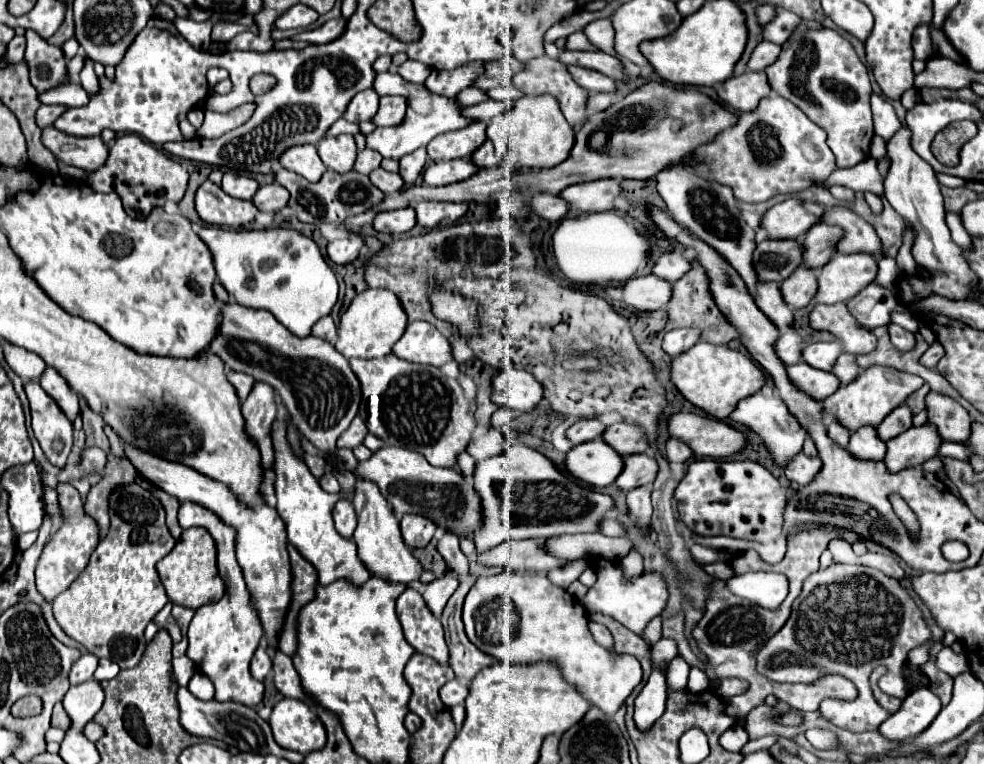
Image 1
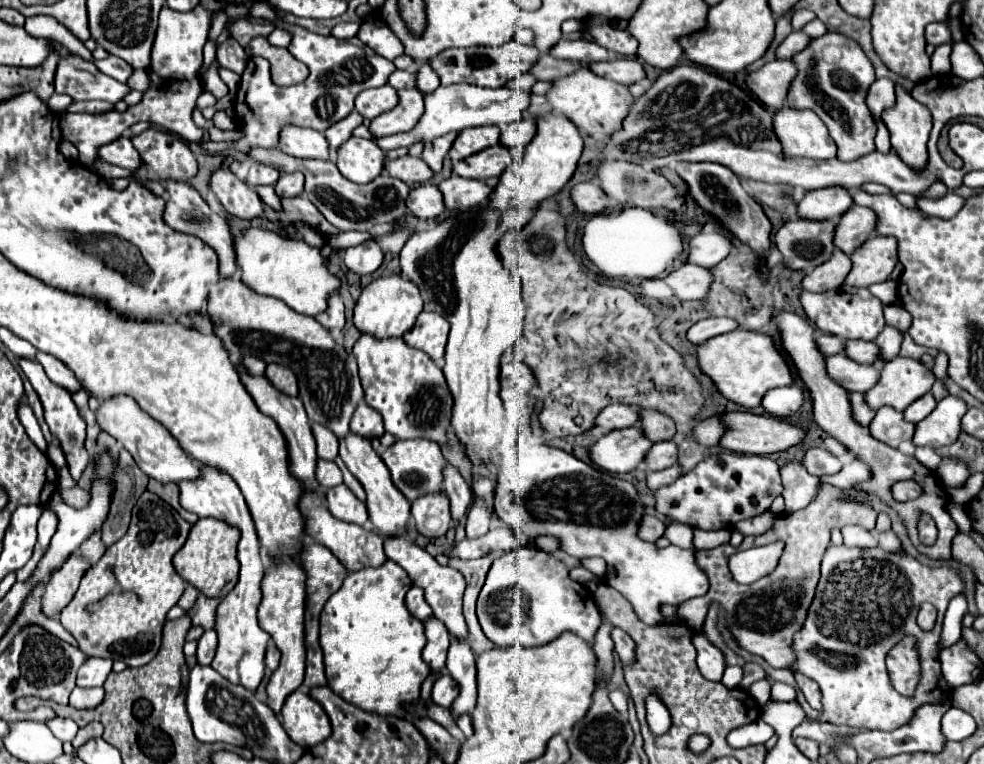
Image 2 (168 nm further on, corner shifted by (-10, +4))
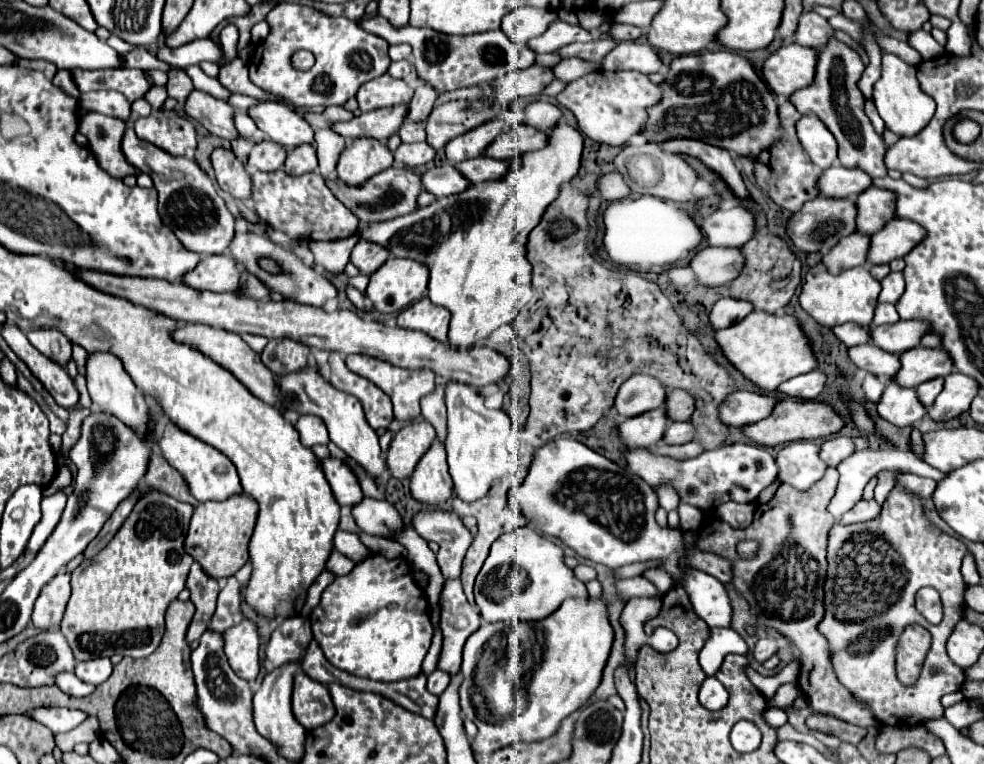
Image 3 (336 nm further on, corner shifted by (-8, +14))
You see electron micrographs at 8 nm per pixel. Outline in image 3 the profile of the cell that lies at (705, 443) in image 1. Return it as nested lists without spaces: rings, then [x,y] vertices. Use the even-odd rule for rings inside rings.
[[[783,399],[773,407],[773,413],[769,417],[741,427],[743,435],[751,439],[757,445],[783,445],[791,443],[797,439],[819,439],[819,437],[829,437],[837,433],[843,427],[843,419],[827,405],[815,403],[815,401],[797,401],[797,399]]]

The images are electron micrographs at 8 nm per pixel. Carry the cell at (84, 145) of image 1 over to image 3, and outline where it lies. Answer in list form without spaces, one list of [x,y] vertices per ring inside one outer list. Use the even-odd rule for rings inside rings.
[[[133,127],[123,133],[121,151],[133,167],[153,175],[155,189],[159,191],[159,215],[187,249],[201,255],[223,255],[229,249],[229,243],[235,237],[235,217],[225,207],[225,201],[219,197],[213,181],[193,159],[171,157],[155,145],[141,141]]]

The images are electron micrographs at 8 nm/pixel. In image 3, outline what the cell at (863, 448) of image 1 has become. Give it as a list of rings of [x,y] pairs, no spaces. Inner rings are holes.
[[[889,383],[877,403],[877,413],[891,425],[913,427],[927,415],[927,409],[919,403],[915,389],[901,389],[895,383]]]

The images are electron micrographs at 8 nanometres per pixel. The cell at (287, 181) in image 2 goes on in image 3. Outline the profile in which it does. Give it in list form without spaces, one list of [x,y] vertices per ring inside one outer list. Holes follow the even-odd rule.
[[[299,145],[293,151],[289,151],[287,161],[285,161],[285,173],[301,175],[301,173],[311,173],[317,167],[317,157],[315,157],[315,147],[313,145]]]

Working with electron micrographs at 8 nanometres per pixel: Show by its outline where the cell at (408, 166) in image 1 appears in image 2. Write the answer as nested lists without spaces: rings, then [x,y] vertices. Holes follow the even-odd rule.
[[[457,131],[447,133],[447,135],[441,135],[441,137],[435,137],[431,143],[427,143],[427,145],[425,145],[423,159],[427,161],[427,165],[429,165],[435,173],[439,173],[439,171],[441,171],[441,163],[443,163],[443,159],[445,159],[447,151],[451,149],[451,145],[453,145],[455,137],[457,137]]]

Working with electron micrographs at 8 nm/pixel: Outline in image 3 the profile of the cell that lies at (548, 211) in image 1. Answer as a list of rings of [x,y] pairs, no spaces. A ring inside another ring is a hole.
[[[613,171],[609,175],[601,175],[597,179],[597,191],[601,193],[601,197],[605,201],[617,201],[617,199],[623,199],[623,197],[631,195],[629,187],[625,185],[623,177],[617,171]]]

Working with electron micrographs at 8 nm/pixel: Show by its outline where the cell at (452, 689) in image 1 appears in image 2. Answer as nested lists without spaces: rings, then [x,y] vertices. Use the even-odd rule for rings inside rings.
[[[443,673],[443,677],[437,679],[431,691],[431,699],[441,707],[451,707],[451,699],[455,699],[455,681],[451,679],[451,675]]]

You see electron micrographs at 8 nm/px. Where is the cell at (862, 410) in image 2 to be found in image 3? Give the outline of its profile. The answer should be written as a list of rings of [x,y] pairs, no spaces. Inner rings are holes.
[[[869,373],[869,375],[863,379],[863,395],[865,395],[865,399],[867,399],[869,403],[877,403],[877,401],[881,399],[883,389],[885,389],[885,383],[877,381],[875,375]]]

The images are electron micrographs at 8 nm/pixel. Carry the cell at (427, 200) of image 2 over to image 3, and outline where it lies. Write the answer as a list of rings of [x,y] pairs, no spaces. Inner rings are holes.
[[[433,165],[421,175],[423,189],[433,193],[437,199],[457,195],[469,187],[469,181],[453,165]]]

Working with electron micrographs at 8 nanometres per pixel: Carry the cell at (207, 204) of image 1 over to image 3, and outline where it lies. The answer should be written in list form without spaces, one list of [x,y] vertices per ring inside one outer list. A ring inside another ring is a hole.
[[[215,149],[211,153],[211,163],[215,171],[217,185],[231,193],[235,199],[251,199],[251,177],[245,171],[243,163],[229,149]]]

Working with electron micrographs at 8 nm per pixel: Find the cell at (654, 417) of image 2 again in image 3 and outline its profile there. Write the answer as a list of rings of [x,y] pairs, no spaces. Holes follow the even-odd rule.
[[[681,389],[669,391],[669,397],[665,399],[665,411],[669,413],[671,421],[689,421],[693,413],[693,397]]]

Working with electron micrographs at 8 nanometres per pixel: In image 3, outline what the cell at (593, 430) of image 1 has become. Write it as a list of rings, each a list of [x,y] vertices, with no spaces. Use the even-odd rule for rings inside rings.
[[[649,375],[629,377],[617,391],[613,407],[625,419],[661,407],[665,401],[663,385]]]

